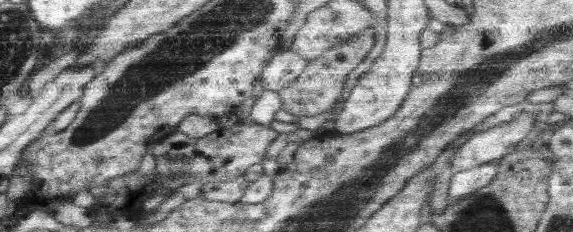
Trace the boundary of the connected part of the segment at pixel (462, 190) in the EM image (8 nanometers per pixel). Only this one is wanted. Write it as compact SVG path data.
M497 162L482 164L482 166L475 166L472 170L454 174L450 181L446 207L468 198L476 193L476 190L480 191L486 188L496 174L498 174Z

